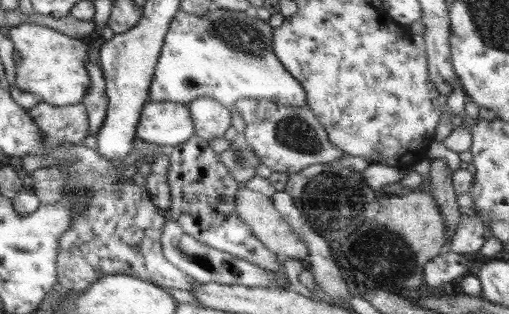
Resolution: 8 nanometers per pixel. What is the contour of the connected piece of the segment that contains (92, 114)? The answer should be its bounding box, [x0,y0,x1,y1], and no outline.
[82,58,108,137]

